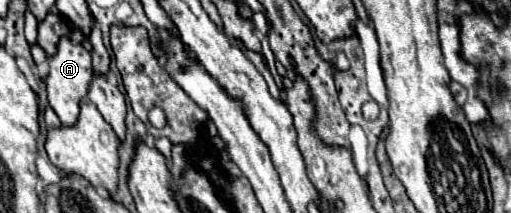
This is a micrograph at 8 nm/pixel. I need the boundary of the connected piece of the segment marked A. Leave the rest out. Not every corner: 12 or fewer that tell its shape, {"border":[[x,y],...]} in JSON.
{"border":[[63,36],[49,56],[49,104],[77,120],[93,78],[91,54]]}

